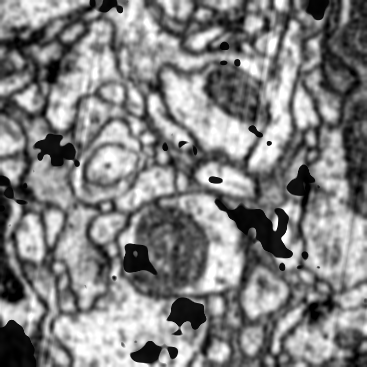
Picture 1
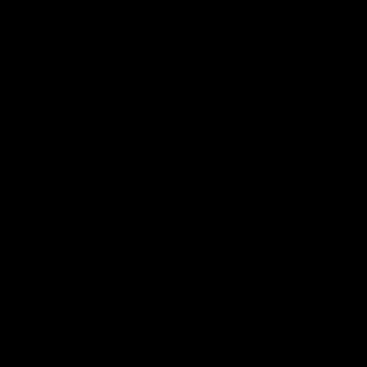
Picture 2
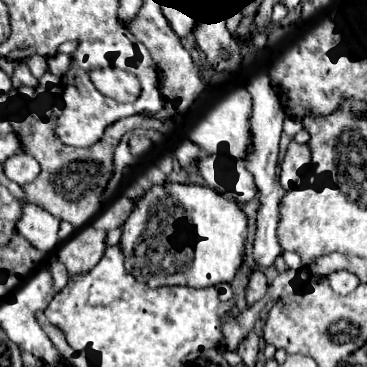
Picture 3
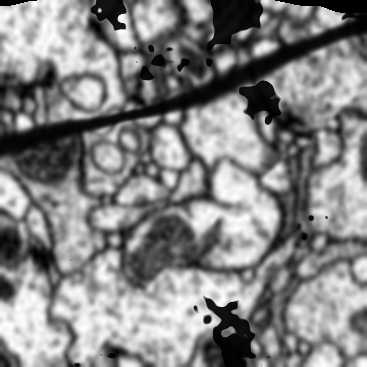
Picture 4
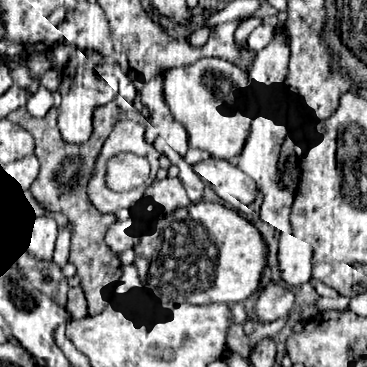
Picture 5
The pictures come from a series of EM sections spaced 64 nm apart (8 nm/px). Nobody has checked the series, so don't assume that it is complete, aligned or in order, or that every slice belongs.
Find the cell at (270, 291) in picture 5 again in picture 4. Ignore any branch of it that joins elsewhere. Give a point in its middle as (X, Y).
(281, 280)

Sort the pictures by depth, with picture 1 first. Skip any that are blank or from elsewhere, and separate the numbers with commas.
1, 5, 3, 4

